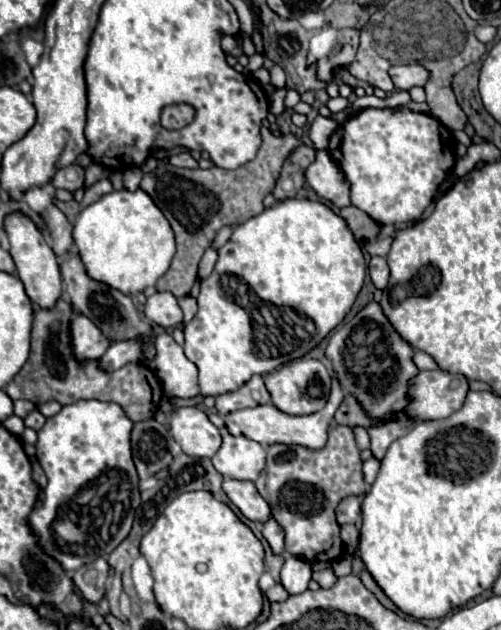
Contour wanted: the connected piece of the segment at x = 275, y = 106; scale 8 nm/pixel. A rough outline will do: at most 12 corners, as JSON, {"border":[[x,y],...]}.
{"border":[[287,88],[275,90],[271,95],[269,110],[275,116],[285,109]]}

